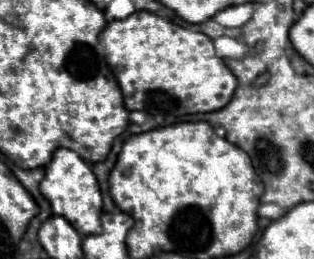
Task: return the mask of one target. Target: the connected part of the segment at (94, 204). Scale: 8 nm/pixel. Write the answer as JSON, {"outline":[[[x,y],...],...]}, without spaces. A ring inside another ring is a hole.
{"outline":[[[59,148],[53,154],[53,160],[47,164],[45,168],[45,178],[41,182],[41,194],[49,200],[53,214],[59,214],[63,218],[67,218],[71,222],[71,226],[81,234],[81,236],[89,236],[89,234],[99,234],[101,232],[101,190],[97,184],[97,178],[91,170],[91,166],[79,158],[79,154],[75,154],[69,148]]]}

